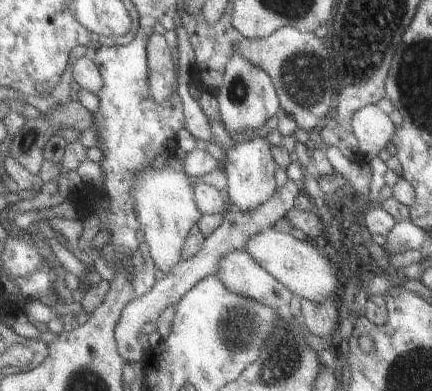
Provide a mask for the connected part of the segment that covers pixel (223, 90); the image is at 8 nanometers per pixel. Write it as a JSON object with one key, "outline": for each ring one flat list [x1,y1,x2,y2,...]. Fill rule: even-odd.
{"outline":[[237,53,230,54,222,74,222,83,214,94,220,122,228,134,257,130,278,112,278,98,269,75]]}

